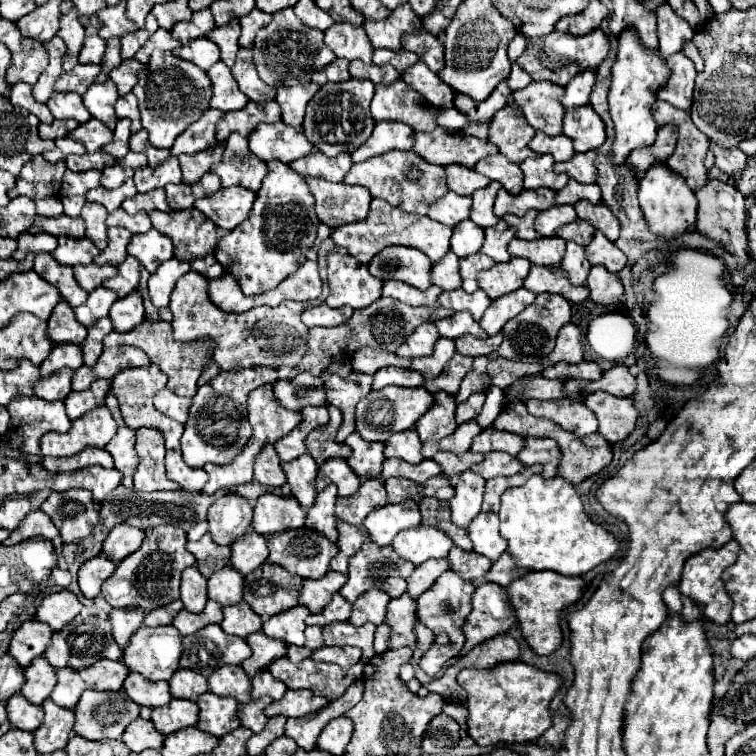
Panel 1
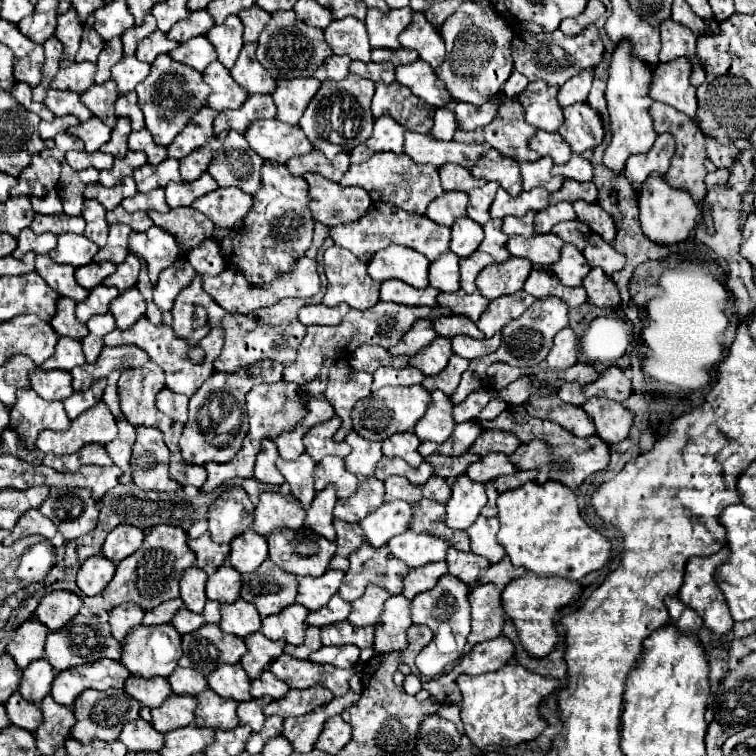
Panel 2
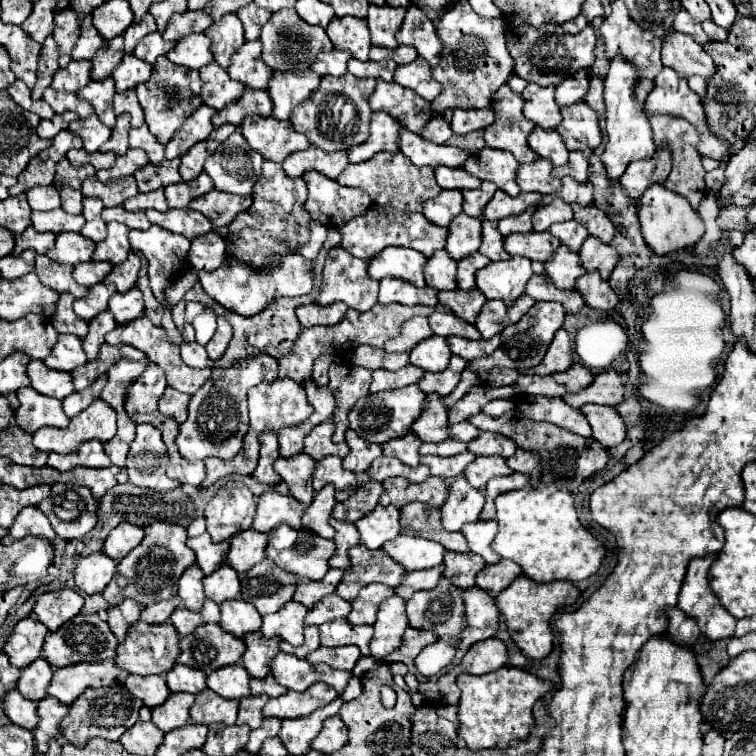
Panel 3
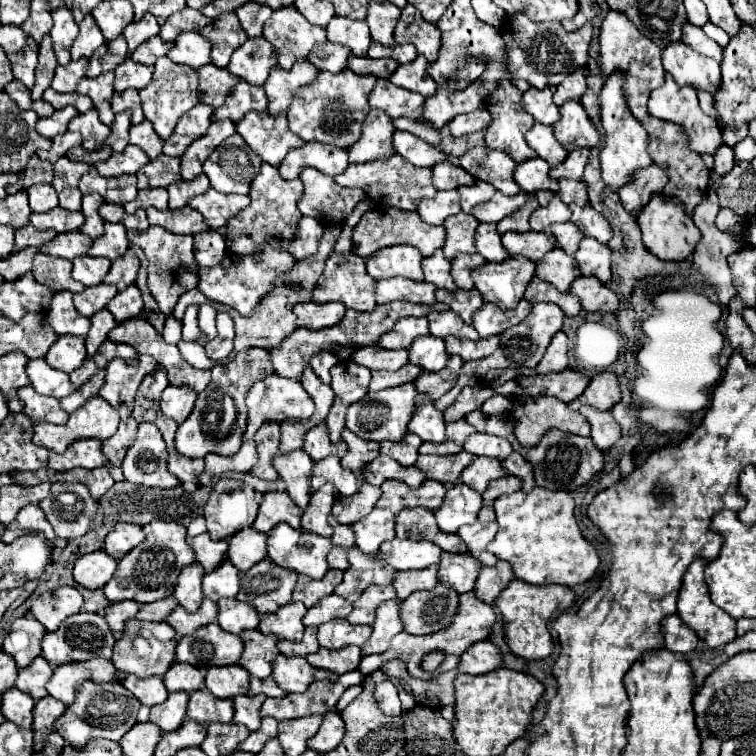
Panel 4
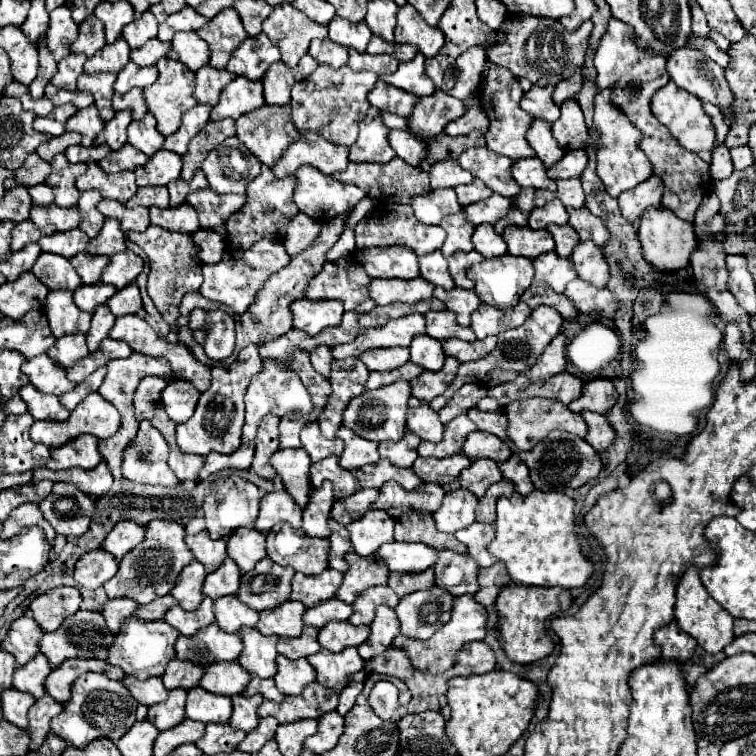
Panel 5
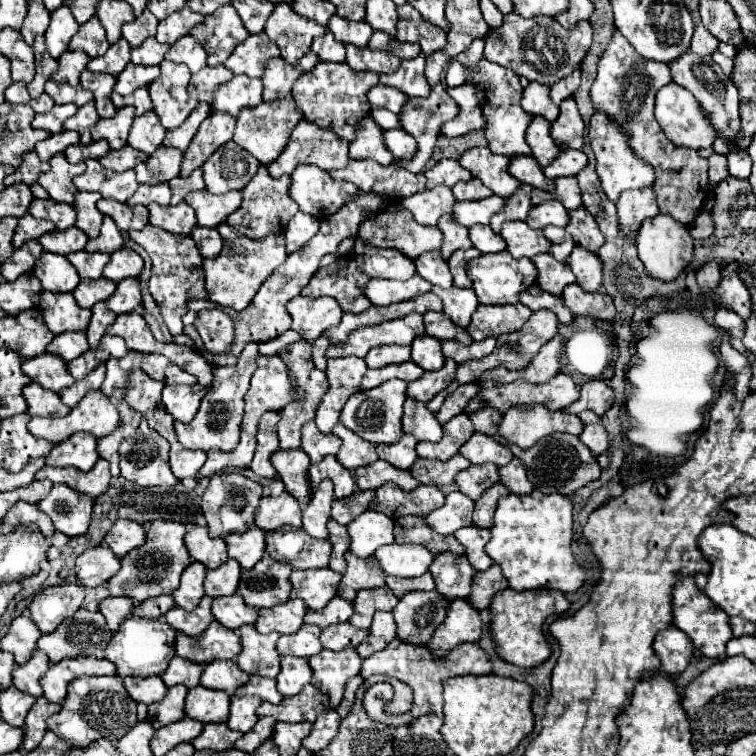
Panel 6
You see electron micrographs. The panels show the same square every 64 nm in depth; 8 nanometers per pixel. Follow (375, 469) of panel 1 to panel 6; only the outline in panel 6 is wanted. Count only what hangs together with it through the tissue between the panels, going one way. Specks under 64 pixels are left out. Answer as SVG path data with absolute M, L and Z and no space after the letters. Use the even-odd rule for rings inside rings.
M336 424L336 428L332 428L332 434L336 434L342 440L342 448L336 454L336 458L350 472L354 472L360 466L368 466L368 464L378 460L376 446L372 442L366 442L364 438L352 434L342 424Z

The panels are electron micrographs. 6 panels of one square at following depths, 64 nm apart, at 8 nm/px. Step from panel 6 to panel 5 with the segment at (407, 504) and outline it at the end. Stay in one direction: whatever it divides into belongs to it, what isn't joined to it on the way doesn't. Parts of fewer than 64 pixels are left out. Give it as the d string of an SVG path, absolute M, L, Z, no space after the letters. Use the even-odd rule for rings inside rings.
M386 482L380 488L378 500L372 504L372 508L376 510L384 510L390 516L398 518L402 514L408 512L436 512L436 508L440 508L444 498L444 490L438 484L420 484L420 488L416 490L404 490L400 488L396 482Z

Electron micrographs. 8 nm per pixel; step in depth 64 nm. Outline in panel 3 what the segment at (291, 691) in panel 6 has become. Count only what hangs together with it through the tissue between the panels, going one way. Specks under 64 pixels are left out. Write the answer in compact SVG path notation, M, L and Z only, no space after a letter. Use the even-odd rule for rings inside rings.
M280 652L272 660L270 670L278 684L282 684L288 690L296 690L296 692L304 692L308 686L322 680L322 682L330 684L332 688L336 688L336 692L342 694L352 676L352 672L348 672L348 670L332 670L330 666L324 666L324 664L314 666L304 658L296 658L296 656L284 654L284 652Z

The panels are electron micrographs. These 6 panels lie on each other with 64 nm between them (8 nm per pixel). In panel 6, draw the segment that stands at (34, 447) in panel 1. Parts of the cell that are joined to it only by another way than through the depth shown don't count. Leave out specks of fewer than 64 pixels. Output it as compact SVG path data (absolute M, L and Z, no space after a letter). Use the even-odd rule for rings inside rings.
M30 382L24 388L24 398L28 402L30 416L66 416L70 412L70 408L60 400L58 392L48 392L36 382Z

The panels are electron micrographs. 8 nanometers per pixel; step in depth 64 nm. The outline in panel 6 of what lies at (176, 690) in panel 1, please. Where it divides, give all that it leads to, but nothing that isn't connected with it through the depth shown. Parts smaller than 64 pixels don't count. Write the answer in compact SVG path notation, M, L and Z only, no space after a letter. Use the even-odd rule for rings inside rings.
M174 656L170 660L170 666L166 668L166 672L162 674L162 680L164 680L164 684L168 688L172 688L176 684L184 684L188 688L194 688L194 686L198 686L200 674L202 674L202 666L200 664L184 660L180 656Z

